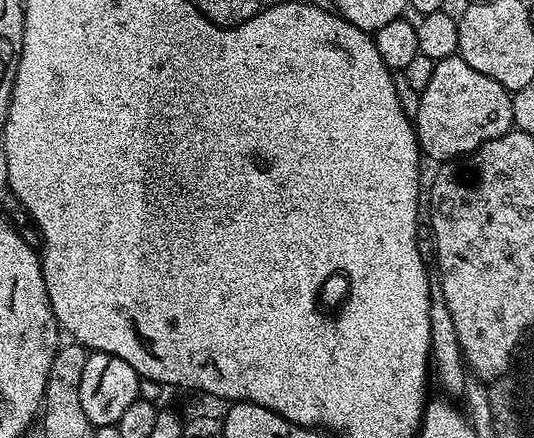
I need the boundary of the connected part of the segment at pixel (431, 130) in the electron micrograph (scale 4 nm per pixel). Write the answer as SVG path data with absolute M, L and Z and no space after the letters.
M460 55L448 56L434 63L431 70L431 82L420 93L421 101L415 119L417 143L421 145L422 153L436 162L453 162L464 158L469 153L483 146L483 142L491 142L491 138L499 138L504 132L514 127L513 97L495 78L487 78L487 74L479 74L475 66L467 66Z

